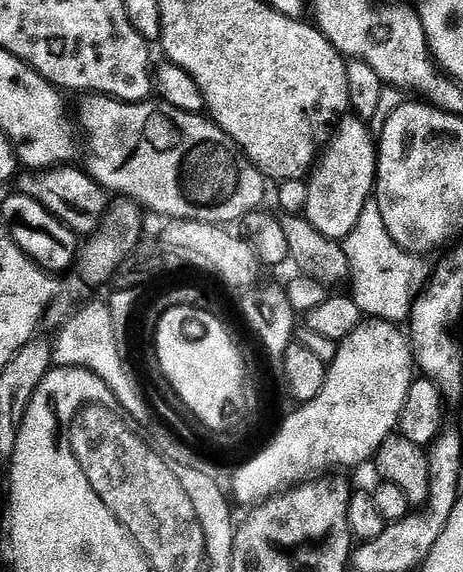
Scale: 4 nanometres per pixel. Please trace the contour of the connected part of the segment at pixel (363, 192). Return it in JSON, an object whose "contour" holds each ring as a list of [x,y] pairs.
{"contour":[[[356,114],[345,115],[307,177],[308,201],[303,215],[328,240],[343,242],[354,230],[366,202],[373,199],[378,144],[367,126]]]}

